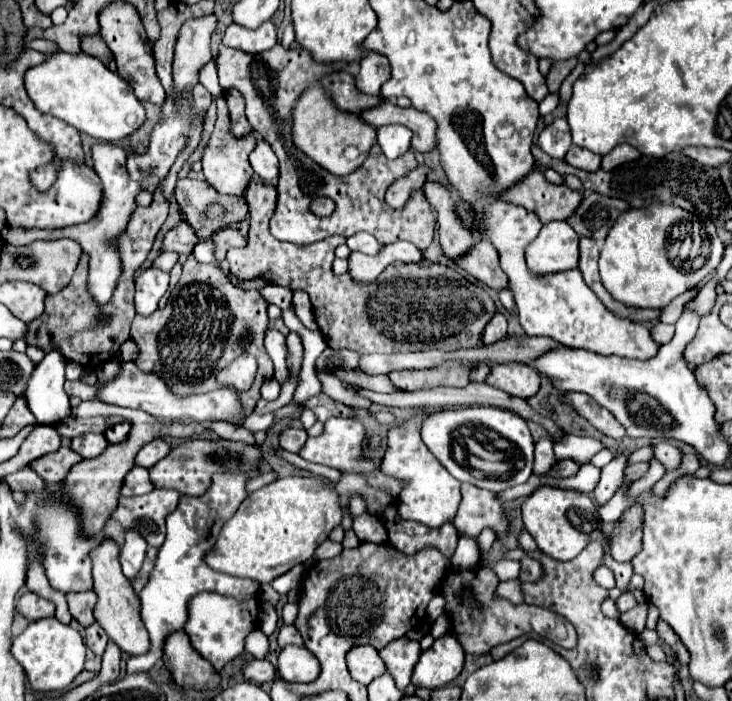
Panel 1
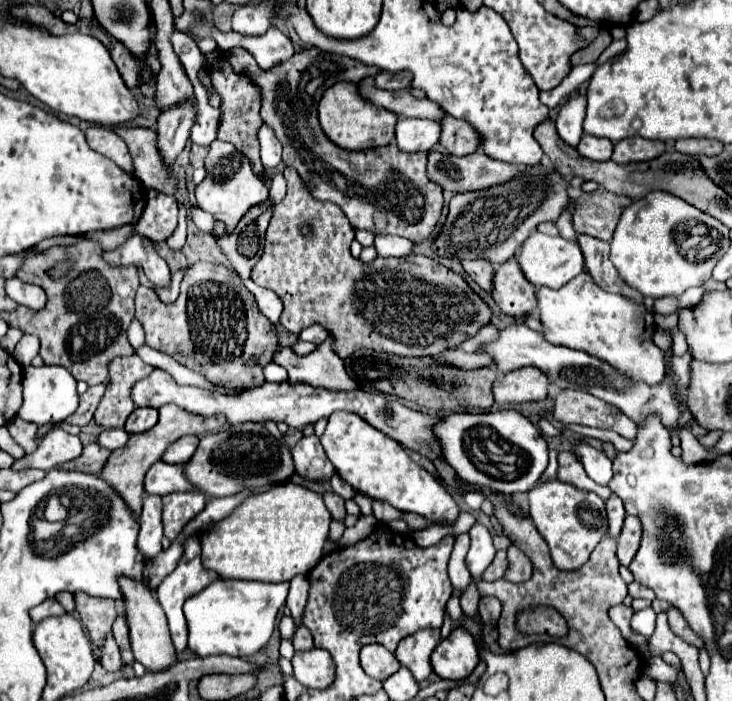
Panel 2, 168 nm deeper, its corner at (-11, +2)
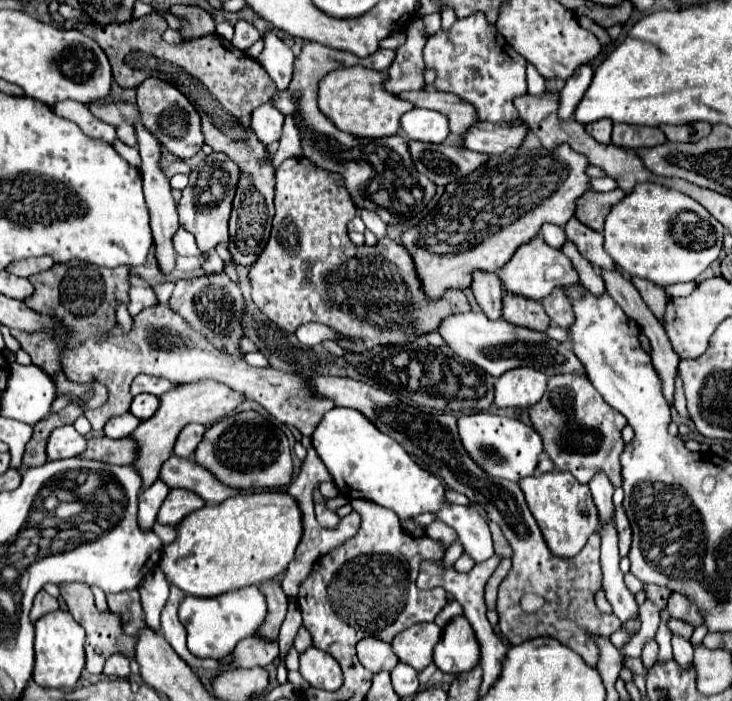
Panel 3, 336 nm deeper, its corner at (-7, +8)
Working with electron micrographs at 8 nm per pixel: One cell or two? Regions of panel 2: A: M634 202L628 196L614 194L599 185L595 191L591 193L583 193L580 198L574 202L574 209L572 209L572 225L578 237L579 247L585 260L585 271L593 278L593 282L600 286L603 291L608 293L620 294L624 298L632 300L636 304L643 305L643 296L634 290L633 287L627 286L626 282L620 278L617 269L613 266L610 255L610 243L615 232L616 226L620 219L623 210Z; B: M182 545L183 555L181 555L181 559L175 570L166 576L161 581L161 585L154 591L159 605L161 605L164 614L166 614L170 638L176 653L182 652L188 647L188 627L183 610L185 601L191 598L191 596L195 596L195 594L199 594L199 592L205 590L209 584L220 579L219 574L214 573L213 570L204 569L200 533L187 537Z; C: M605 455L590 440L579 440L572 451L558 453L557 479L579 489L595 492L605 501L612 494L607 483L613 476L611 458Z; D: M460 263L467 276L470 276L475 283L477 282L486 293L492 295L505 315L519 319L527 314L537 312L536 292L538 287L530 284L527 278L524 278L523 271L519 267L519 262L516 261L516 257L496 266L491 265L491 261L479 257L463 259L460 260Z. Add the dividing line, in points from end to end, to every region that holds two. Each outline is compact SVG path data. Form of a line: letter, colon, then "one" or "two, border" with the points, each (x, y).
A: two, border (578, 235), (586, 234), (608, 241)
B: one
C: two, border (572, 450), (582, 463), (587, 475), (597, 484), (606, 486)
D: two, border (495, 266), (491, 278), (492, 294)

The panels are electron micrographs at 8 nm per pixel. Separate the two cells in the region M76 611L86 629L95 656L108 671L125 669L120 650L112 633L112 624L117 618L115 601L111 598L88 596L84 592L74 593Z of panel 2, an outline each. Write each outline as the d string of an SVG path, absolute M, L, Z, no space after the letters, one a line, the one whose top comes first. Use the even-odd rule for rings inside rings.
M84 592L74 593L76 611L79 612L80 622L86 629L95 656L100 655L100 646L117 618L115 601L111 598L88 596Z
M109 631L103 639L98 660L100 660L101 665L108 671L118 671L126 668L126 666L122 664L120 650L117 647L112 631Z

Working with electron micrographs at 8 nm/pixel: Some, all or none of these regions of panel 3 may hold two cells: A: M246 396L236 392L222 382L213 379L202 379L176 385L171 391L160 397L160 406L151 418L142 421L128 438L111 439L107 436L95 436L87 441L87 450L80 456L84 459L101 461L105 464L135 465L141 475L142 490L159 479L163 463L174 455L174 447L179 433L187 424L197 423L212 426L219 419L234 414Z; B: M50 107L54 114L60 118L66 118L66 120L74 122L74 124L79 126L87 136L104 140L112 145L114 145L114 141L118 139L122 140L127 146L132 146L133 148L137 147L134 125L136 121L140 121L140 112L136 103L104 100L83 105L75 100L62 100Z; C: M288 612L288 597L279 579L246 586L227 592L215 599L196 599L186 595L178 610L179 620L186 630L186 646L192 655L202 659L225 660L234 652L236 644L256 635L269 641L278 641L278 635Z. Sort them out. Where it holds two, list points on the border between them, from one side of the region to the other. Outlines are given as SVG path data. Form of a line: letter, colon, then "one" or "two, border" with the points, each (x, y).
A: two, border (130, 436), (138, 446), (138, 455), (134, 464)
B: two, border (87, 105), (86, 107), (97, 118), (114, 129), (116, 138)
C: two, border (259, 585), (258, 590), (264, 597), (266, 613), (261, 625), (254, 632), (255, 634)

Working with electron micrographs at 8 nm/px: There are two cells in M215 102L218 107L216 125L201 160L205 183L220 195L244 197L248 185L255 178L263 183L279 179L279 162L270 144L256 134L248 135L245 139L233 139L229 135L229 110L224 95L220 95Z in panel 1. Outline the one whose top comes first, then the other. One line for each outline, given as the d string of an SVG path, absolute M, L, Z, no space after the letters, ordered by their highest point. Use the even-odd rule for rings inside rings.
M220 95L215 102L218 107L216 125L204 148L204 156L201 160L204 181L220 195L244 197L248 185L256 178L250 165L249 155L256 147L257 136L253 134L245 139L233 139L232 135L229 135L229 110L224 95Z
M257 136L257 144L249 155L249 161L258 180L271 183L279 179L279 162L276 154L262 137Z

